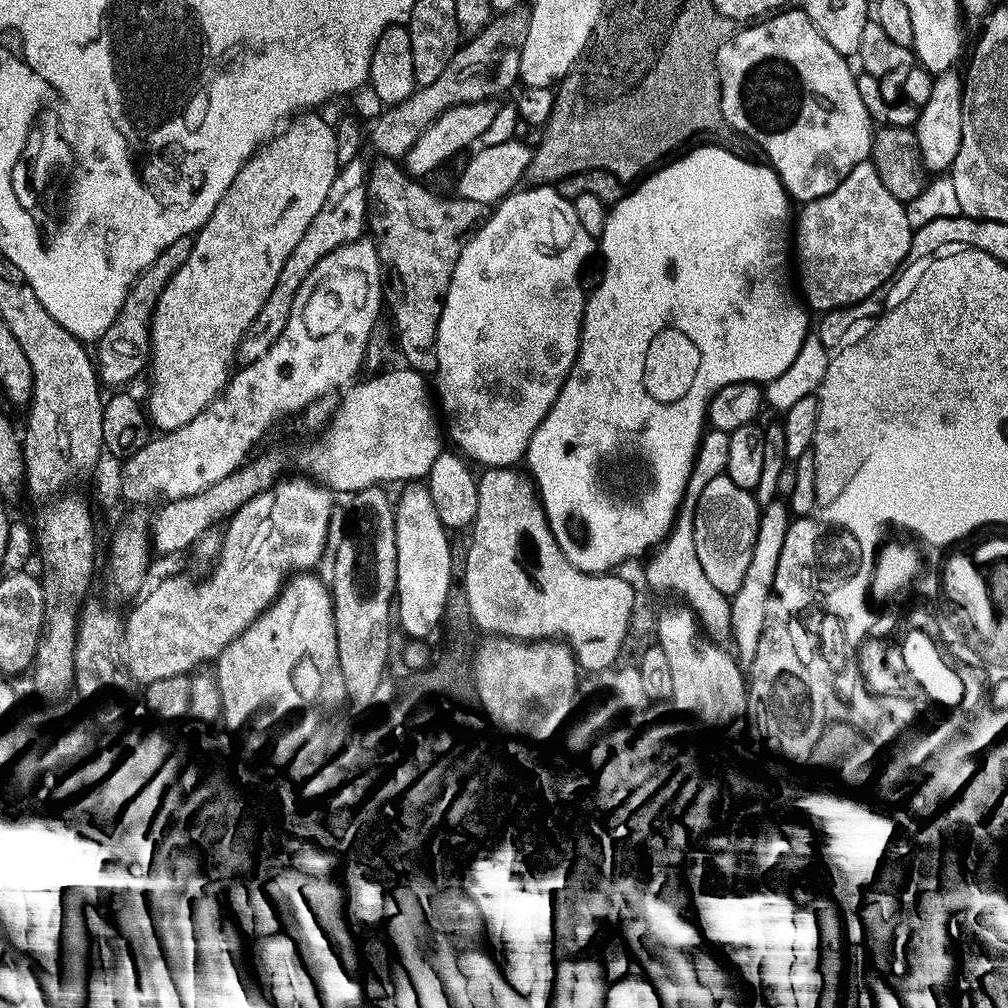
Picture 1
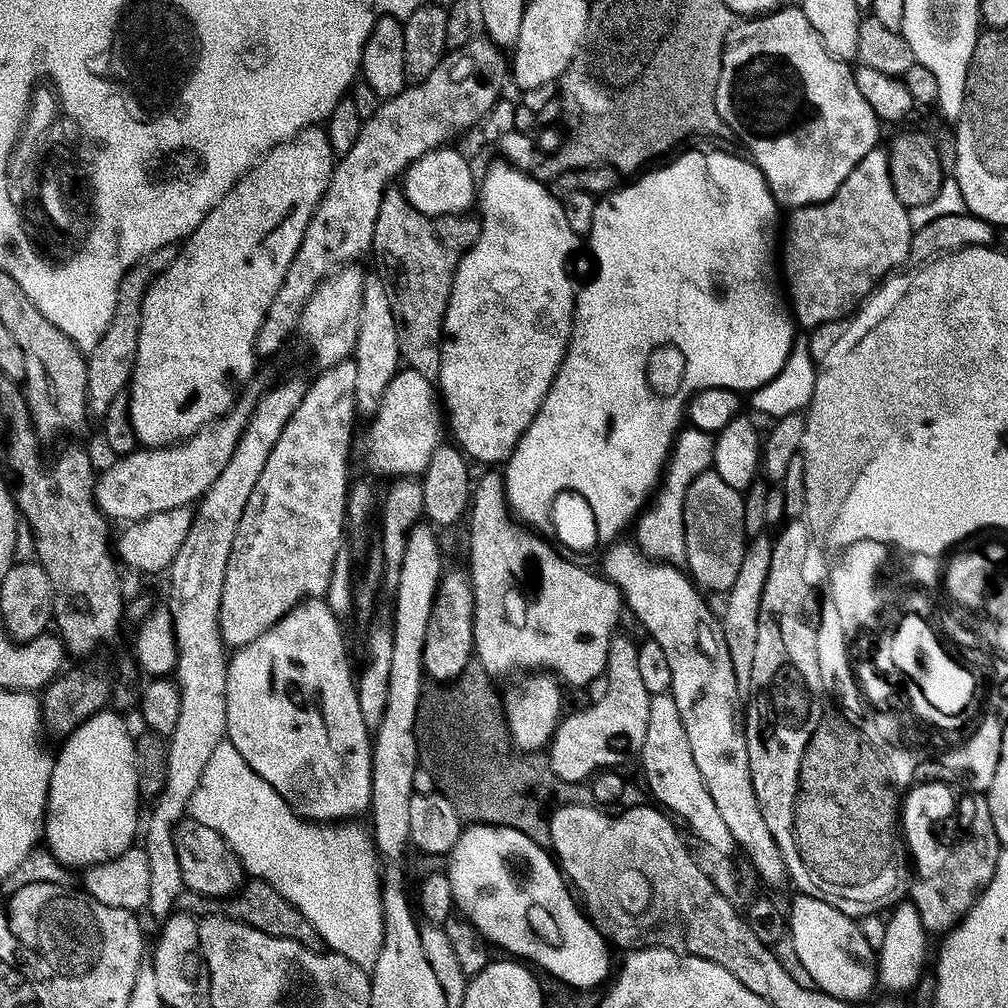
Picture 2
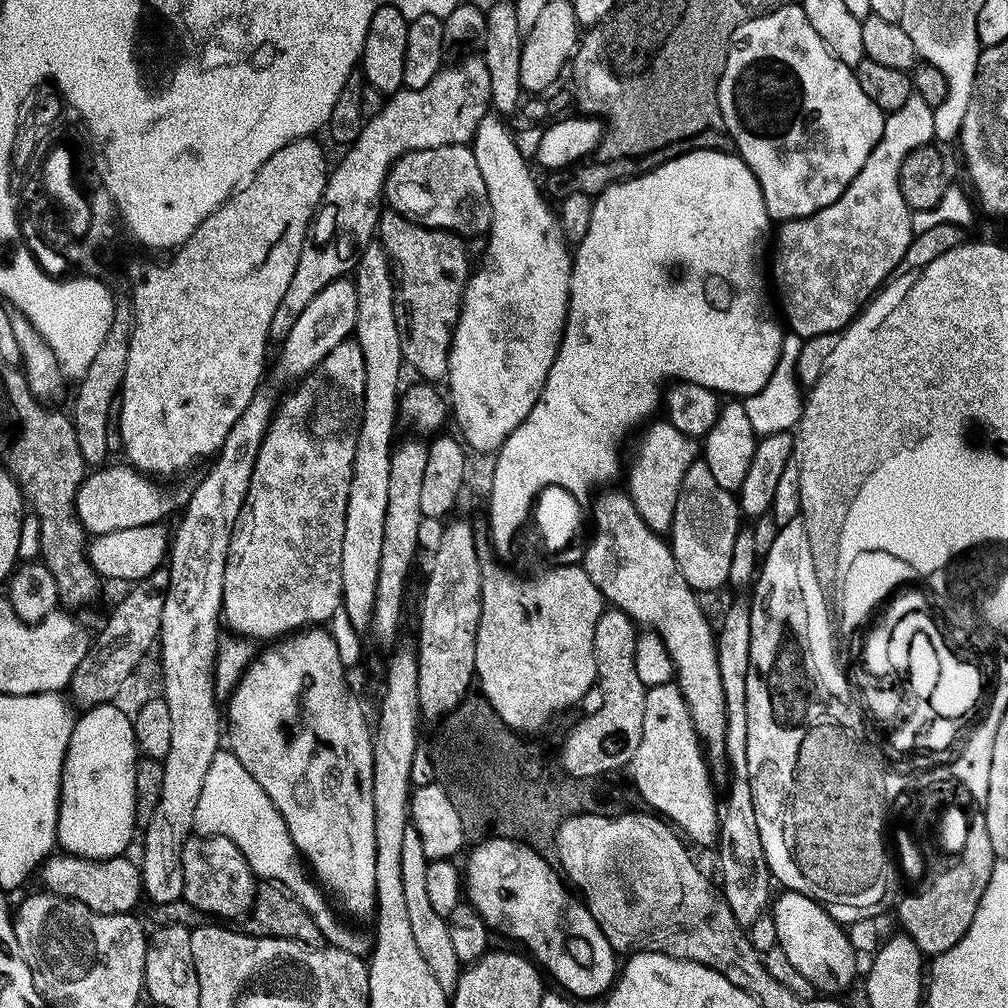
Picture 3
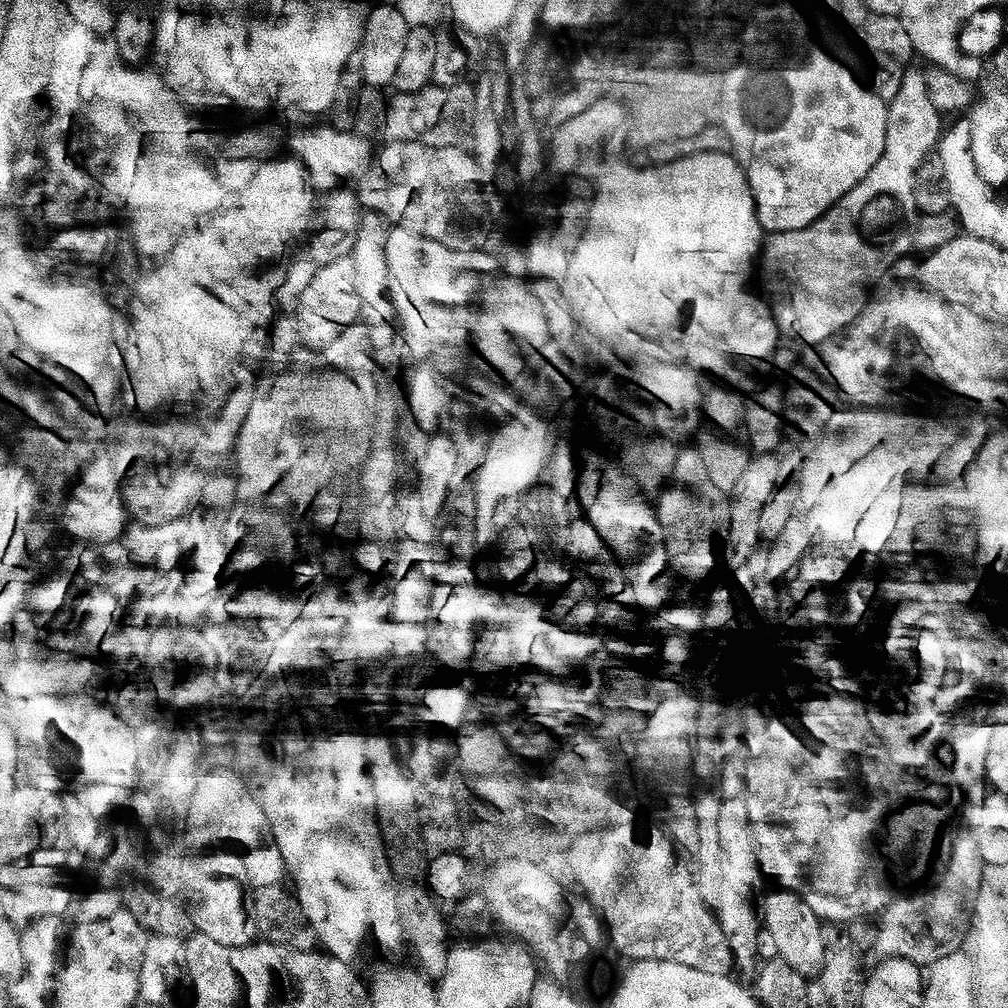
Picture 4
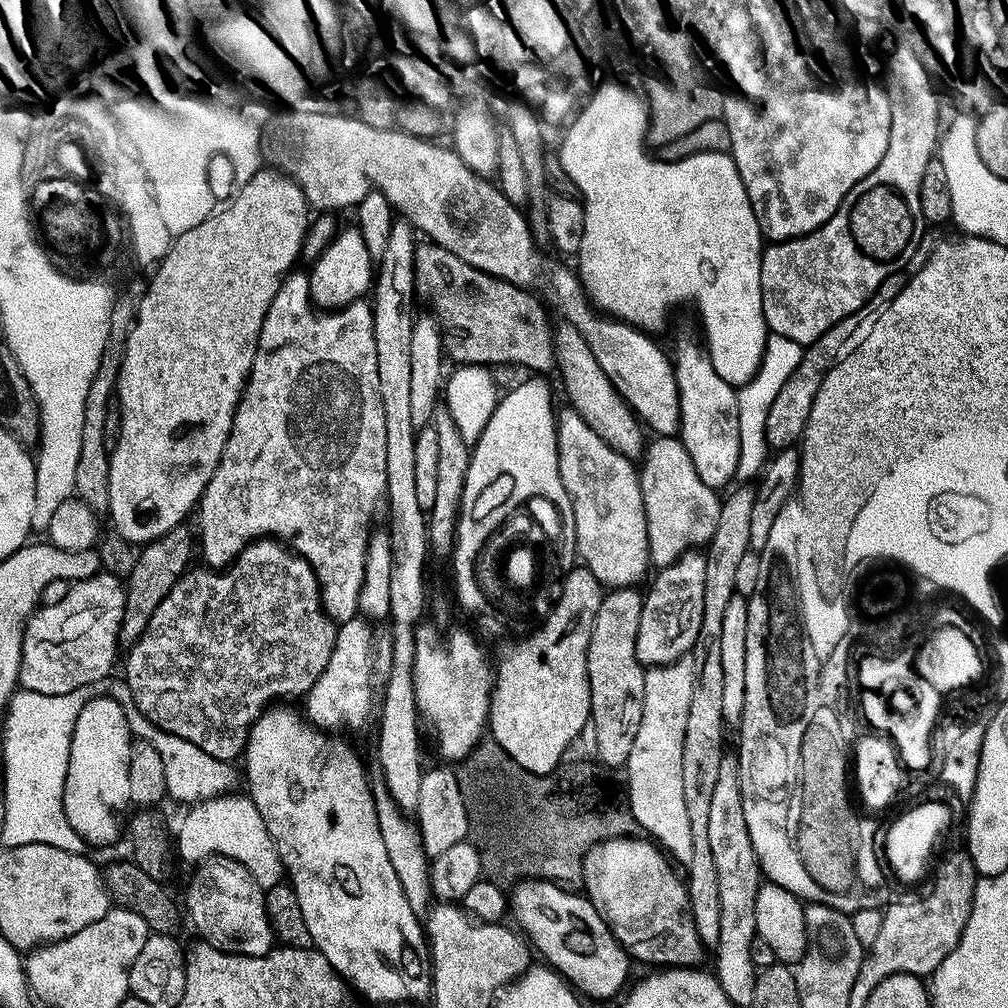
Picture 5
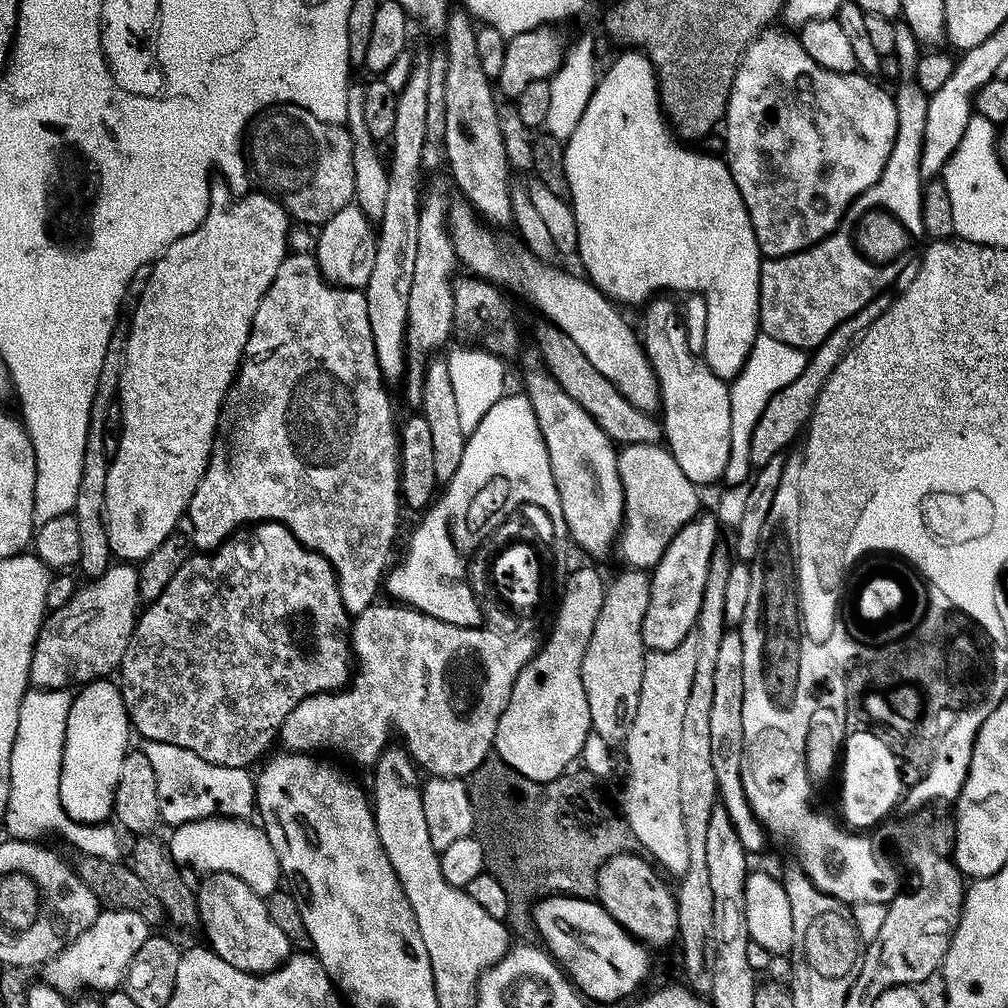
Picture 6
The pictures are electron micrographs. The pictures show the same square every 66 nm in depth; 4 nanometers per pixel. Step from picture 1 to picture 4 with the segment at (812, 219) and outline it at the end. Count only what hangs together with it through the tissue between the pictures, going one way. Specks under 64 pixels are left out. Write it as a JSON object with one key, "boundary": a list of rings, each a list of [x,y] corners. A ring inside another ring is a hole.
{"boundary":[[[909,67],[898,86],[898,94],[887,101],[886,142],[878,162],[870,166],[868,173],[853,184],[831,204],[830,207],[810,226],[800,230],[773,232],[763,241],[758,256],[758,268],[764,271],[766,303],[772,309],[772,321],[777,329],[804,344],[820,344],[831,338],[835,332],[843,333],[865,311],[864,299],[868,291],[881,279],[898,258],[913,251],[913,236],[918,219],[912,194],[912,178],[918,166],[937,147],[942,135],[940,120],[942,113],[934,110],[934,105],[926,95],[926,80],[918,67]]]}

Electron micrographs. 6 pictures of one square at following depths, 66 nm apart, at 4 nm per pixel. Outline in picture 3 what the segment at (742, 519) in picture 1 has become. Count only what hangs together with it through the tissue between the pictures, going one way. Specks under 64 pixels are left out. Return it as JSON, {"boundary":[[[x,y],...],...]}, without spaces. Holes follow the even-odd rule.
{"boundary":[[[697,460],[681,482],[670,529],[670,545],[678,570],[697,593],[728,584],[732,547],[741,525],[742,513],[737,497],[718,485],[707,463]]]}

